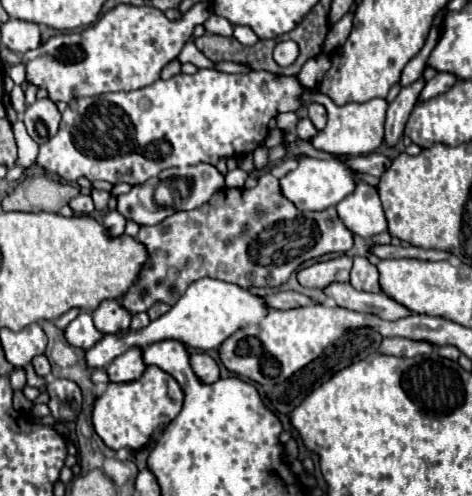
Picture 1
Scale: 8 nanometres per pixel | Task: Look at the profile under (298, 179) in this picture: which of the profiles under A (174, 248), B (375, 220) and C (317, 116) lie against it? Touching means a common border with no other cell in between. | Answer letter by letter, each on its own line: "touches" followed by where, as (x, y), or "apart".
A: touches (294, 204)
B: touches (348, 194)
C: apart

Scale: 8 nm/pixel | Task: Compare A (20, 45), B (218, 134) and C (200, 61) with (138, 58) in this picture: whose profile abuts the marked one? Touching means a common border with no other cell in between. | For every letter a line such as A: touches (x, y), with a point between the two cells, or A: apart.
A: touches (32, 48)
B: touches (114, 91)
C: touches (183, 47)

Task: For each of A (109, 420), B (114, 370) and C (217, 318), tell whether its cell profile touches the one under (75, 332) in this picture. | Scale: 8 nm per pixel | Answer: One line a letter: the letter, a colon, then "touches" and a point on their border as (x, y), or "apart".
A: apart
B: apart
C: touches (94, 344)

